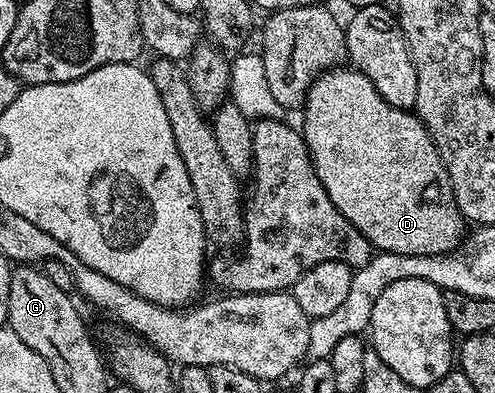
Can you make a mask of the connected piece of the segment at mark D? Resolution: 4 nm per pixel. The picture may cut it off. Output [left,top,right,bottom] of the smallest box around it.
[301,68,465,256]

